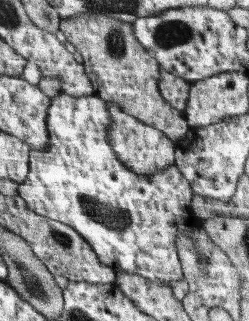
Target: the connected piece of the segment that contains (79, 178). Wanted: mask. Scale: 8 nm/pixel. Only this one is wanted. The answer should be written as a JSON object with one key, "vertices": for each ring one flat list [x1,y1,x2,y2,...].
{"vertices":[[67,93,55,96,46,123,51,143,45,151,30,151,30,175,19,186,19,194,28,207,39,215,71,225,91,244,99,261,113,267,117,273,137,273,161,285,175,287,184,275,177,237,187,235,193,239,193,231,203,225,203,220,193,212,194,189,187,176,176,165,151,175,139,174,126,167,109,142,109,129,113,125,109,102,99,96,71,97]]}

